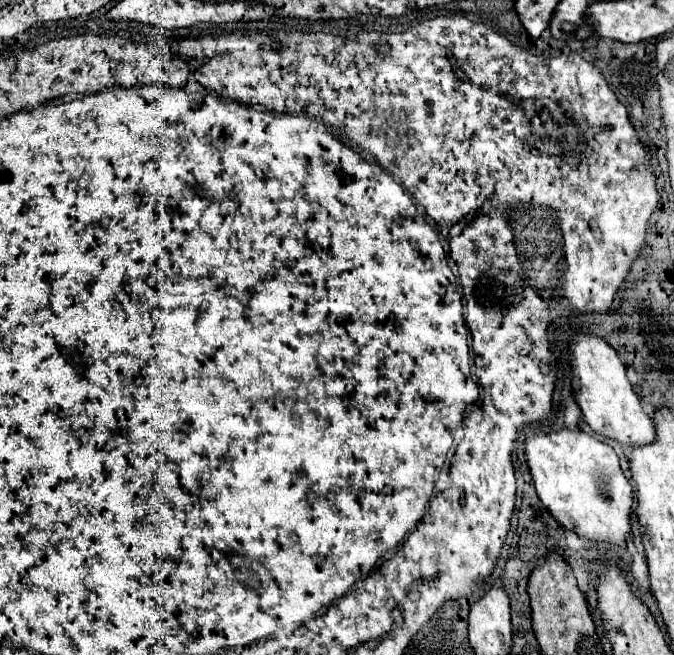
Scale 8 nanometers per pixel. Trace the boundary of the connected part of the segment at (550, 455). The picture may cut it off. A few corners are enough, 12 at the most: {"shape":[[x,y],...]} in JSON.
{"shape":[[528,437],[540,501],[564,529],[626,545],[634,493],[608,443]]}

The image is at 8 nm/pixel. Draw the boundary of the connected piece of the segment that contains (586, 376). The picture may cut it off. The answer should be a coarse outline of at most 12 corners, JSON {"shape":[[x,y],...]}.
{"shape":[[600,337],[572,349],[576,403],[594,433],[622,447],[656,431]]}

